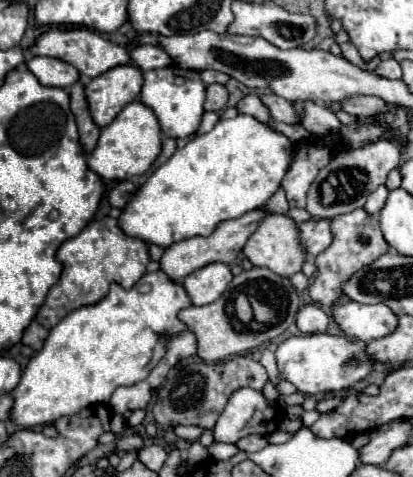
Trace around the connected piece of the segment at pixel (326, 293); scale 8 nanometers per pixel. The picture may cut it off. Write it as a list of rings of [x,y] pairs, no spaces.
[[[355,209],[353,213],[335,217],[331,231],[333,243],[315,257],[317,277],[309,287],[309,295],[317,305],[335,305],[343,297],[345,281],[349,281],[349,277],[357,273],[361,267],[373,263],[375,259],[379,259],[383,253],[389,251],[389,245],[379,227],[379,217],[367,213],[365,209]]]

